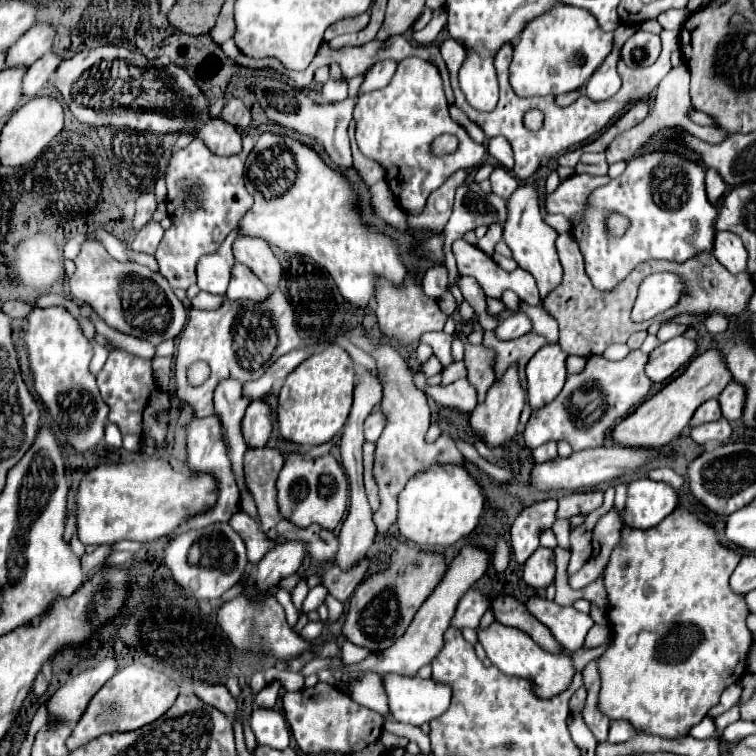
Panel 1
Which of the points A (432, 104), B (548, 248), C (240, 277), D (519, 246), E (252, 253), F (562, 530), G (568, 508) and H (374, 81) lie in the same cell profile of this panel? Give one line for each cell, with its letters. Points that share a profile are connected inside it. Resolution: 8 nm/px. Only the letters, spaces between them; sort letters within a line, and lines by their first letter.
A
B D
C
E
F
G
H

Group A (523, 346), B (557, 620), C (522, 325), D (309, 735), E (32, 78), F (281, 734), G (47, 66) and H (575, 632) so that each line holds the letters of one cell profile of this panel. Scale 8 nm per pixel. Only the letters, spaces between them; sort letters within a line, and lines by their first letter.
A
B H
C
D
E G
F

